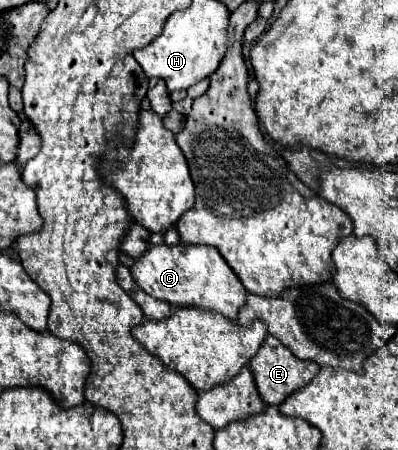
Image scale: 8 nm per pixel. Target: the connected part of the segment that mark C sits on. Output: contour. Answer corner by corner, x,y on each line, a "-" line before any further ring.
150,246
142,258
134,260
130,272
146,294
180,308
194,306
210,312
220,312
230,322
236,322
236,314
246,302
248,294
232,268
212,246

